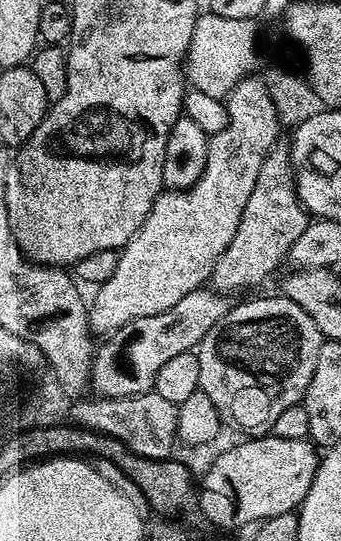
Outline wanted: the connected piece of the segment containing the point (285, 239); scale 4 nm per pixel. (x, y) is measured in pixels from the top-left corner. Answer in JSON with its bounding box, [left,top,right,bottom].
[211,143,311,295]

